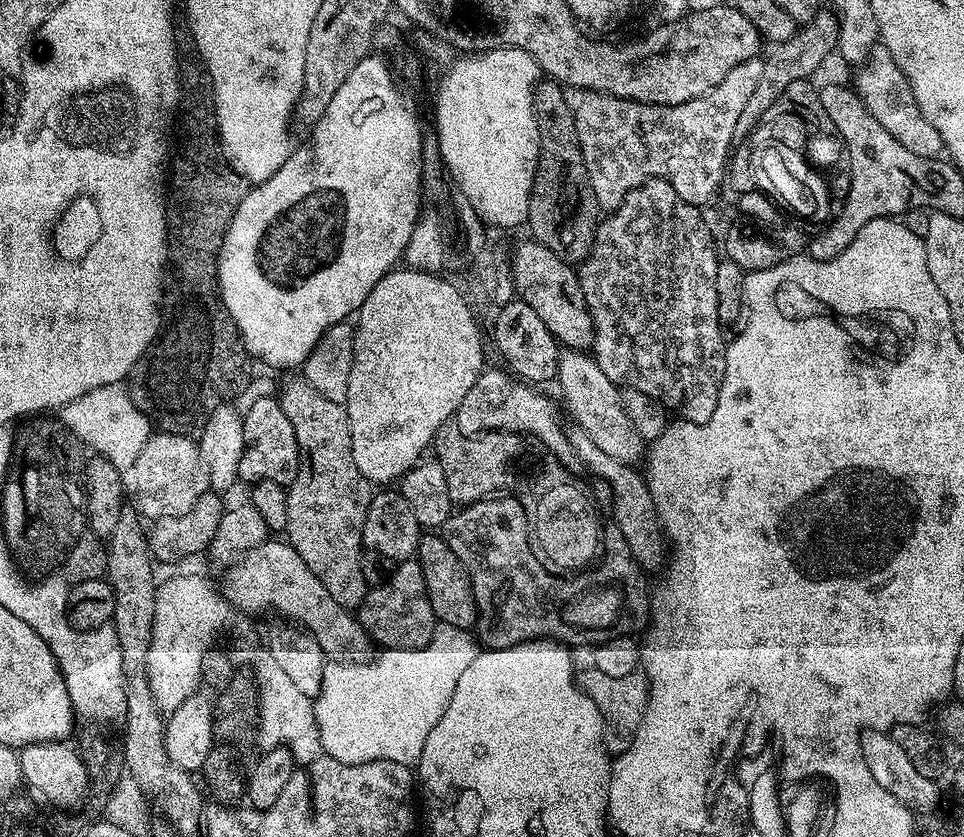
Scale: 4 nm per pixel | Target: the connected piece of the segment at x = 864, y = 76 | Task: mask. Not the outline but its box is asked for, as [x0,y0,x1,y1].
[854,46,944,159]

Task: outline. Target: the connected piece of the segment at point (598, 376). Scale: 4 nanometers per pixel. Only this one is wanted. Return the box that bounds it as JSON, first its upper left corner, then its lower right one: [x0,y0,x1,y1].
[558,350,646,466]

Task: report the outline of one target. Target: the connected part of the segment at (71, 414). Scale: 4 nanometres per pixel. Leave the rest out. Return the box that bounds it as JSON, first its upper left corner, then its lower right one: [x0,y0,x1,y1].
[59,383,150,462]

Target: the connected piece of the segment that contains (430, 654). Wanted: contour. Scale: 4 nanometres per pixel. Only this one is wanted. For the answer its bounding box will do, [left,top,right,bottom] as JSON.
[314,622,478,766]

